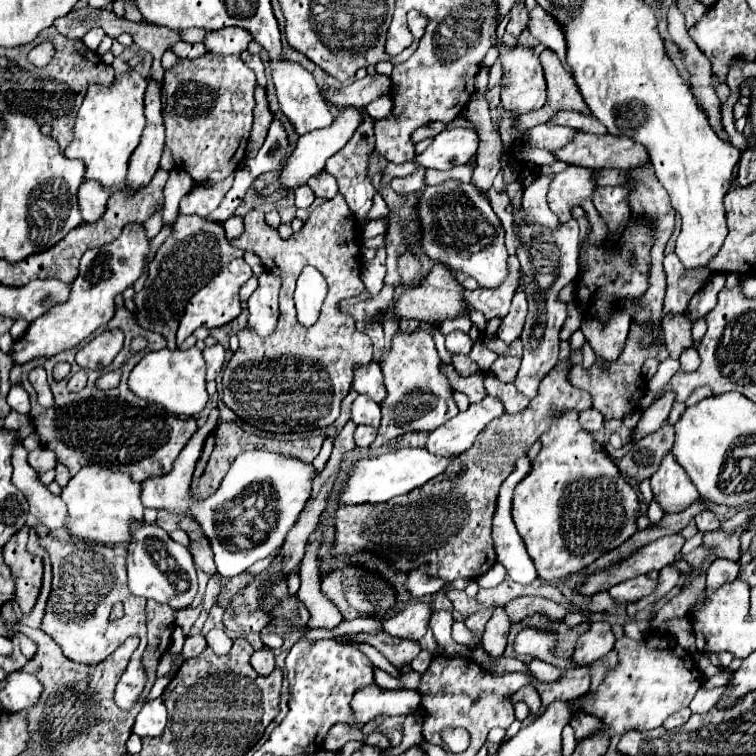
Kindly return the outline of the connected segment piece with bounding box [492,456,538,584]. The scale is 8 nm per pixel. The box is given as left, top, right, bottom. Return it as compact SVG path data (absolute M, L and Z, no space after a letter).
M524 456L524 458L518 458L516 460L516 466L514 470L510 472L510 476L502 482L500 486L500 494L498 494L498 502L496 502L496 514L494 514L494 522L492 522L492 540L494 540L494 550L496 550L496 558L498 562L506 568L508 576L520 584L530 584L532 580L538 578L536 574L536 568L534 564L530 564L530 556L526 556L526 546L522 544L522 538L518 536L516 528L514 528L514 520L510 516L510 500L512 500L512 494L514 494L514 488L520 480L526 478L526 474L530 472L530 460Z

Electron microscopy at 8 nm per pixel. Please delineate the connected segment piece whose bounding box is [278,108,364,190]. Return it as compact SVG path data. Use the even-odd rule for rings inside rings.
M344 108L344 110L334 118L334 122L332 122L328 128L314 130L314 132L310 132L310 134L300 136L298 142L296 142L296 148L292 150L292 154L290 154L288 160L284 162L284 166L282 166L282 170L280 170L280 176L278 176L282 190L294 190L294 188L306 184L306 182L308 182L312 176L316 176L318 172L322 172L326 160L328 160L330 156L334 156L336 152L340 152L340 150L350 142L350 138L354 136L354 132L356 132L356 128L360 126L362 120L364 120L364 118L362 118L362 110L360 110L360 108Z

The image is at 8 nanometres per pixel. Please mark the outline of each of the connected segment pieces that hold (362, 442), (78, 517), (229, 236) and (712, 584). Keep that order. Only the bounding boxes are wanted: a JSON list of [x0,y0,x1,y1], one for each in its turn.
[[354,426,376,448],[62,464,144,546],[224,216,242,242],[706,560,738,592]]

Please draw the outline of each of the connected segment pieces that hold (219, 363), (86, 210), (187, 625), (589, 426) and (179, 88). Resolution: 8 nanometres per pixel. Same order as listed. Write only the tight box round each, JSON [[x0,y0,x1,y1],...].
[[204,344,224,382],[78,182,108,224],[174,606,200,636],[580,410,604,432],[162,54,256,184]]

